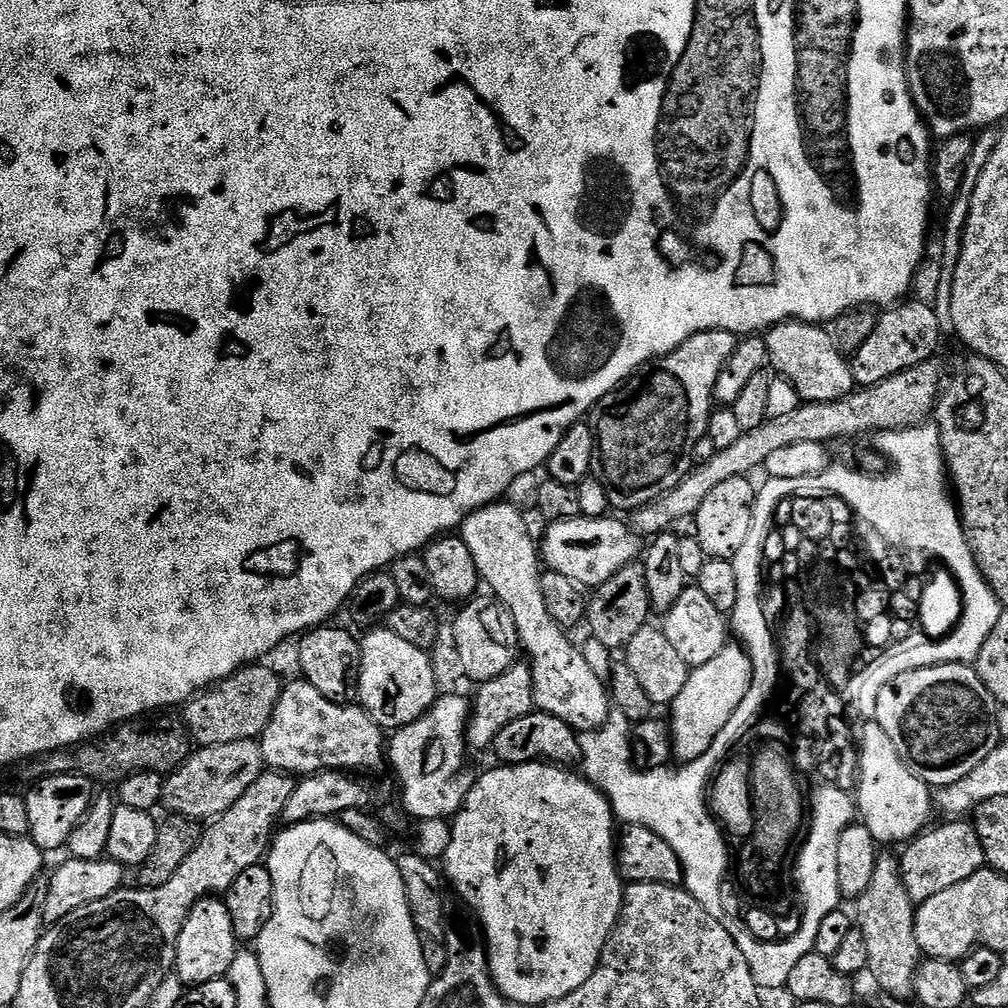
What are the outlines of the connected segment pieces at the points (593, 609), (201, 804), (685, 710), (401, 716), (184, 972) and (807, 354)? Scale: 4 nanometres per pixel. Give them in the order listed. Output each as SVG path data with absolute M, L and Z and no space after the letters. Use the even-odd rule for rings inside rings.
M633 562L618 570L614 578L610 578L591 593L588 600L586 628L604 648L623 650L628 647L630 638L638 634L653 615L650 602L650 590L646 590L646 570L643 563Z
M226 742L226 746L197 747L188 761L164 781L163 807L169 813L186 816L197 822L211 822L221 816L242 794L257 787L256 779L266 772L259 743Z
M726 647L714 658L710 658L706 666L691 669L686 678L686 686L682 686L682 694L678 694L670 706L673 757L680 762L702 758L702 754L710 750L710 742L722 734L722 726L730 722L734 710L738 710L738 702L746 698L751 685L752 657L743 647Z
M386 626L369 631L360 643L360 679L358 700L368 717L384 730L410 726L430 710L436 701L436 672L427 651L410 646Z
M220 898L199 900L186 918L182 934L178 934L174 975L186 986L225 979L237 951L238 941L234 934L234 924L230 922L227 903Z
M783 320L781 324L767 329L764 341L773 373L788 380L790 386L798 390L805 405L838 402L857 391L852 365L838 350L838 346L834 346L834 338L830 338L827 327L808 324L805 320Z

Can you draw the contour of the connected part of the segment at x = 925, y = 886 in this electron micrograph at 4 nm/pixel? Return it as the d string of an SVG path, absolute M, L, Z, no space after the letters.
M952 818L949 824L934 828L921 832L898 856L900 877L916 906L934 898L934 894L942 894L942 890L950 890L950 886L958 886L958 882L966 882L970 874L978 874L985 867L982 842L975 823L964 818Z

